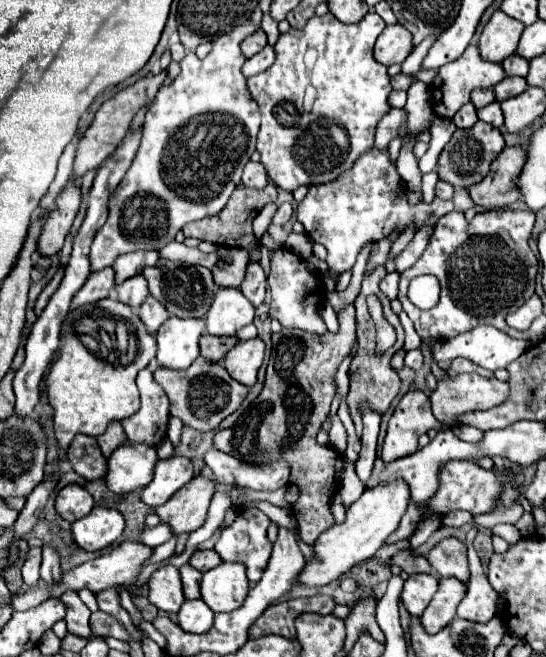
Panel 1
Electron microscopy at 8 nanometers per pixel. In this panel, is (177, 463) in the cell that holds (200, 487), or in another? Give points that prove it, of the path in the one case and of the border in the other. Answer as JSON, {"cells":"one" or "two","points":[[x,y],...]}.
{"cells":"two","points":[[154,510],[166,504],[167,500],[171,499],[171,496],[174,496],[196,476]]}

